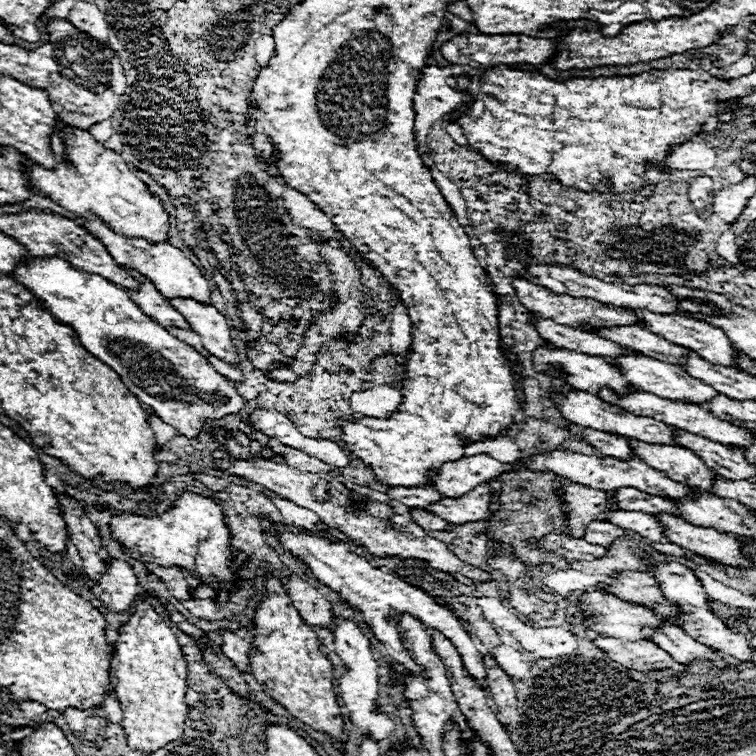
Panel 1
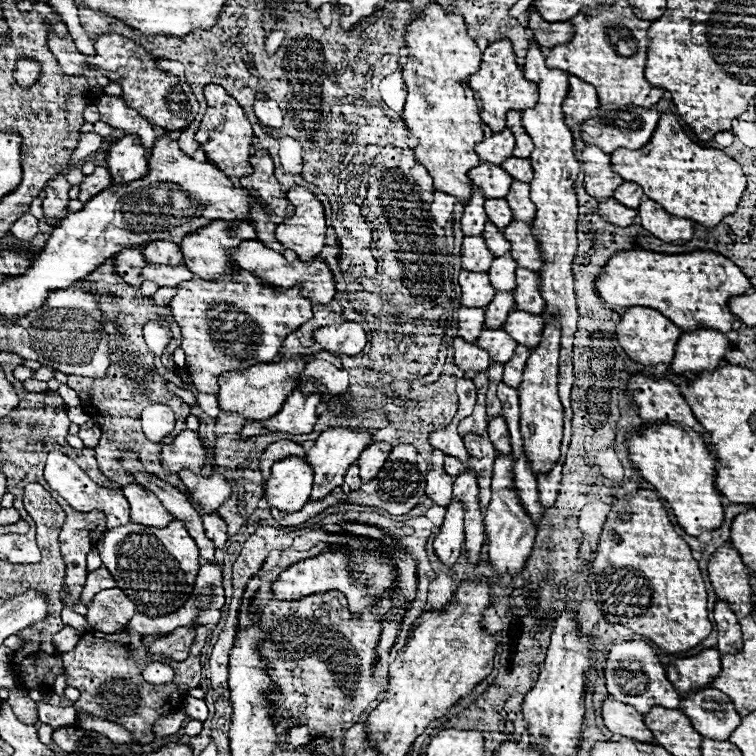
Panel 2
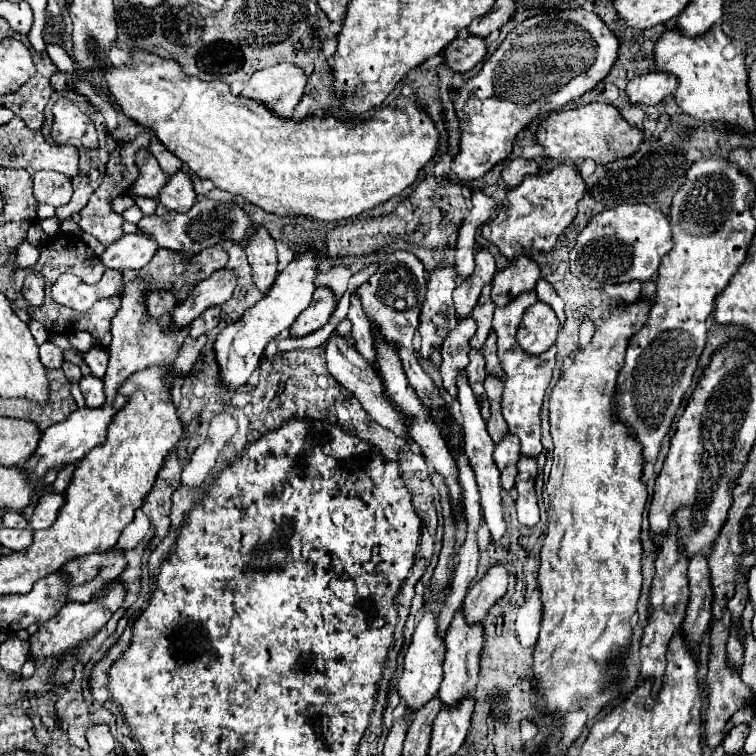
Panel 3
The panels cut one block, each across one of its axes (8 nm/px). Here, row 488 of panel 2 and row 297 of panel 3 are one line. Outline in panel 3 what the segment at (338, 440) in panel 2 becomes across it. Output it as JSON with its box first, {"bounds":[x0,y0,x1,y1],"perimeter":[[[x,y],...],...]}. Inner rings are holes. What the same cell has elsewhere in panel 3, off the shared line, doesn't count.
{"bounds":[290,286,338,338],"perimeter":[[[326,286],[316,288],[310,306],[296,318],[296,324],[292,324],[290,336],[302,338],[302,336],[308,336],[308,334],[316,332],[318,328],[322,328],[328,322],[328,318],[332,316],[336,304],[338,302],[330,288],[326,288]]]}

